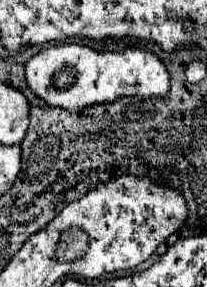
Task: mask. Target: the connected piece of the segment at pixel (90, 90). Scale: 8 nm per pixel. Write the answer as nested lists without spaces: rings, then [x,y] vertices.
[[[81,44],[49,46],[25,64],[25,80],[31,92],[47,106],[63,108],[67,112],[81,112],[95,104],[113,102],[121,96],[137,94],[143,98],[163,98],[169,92],[169,74],[165,66],[153,52],[141,48],[96,51]]]

